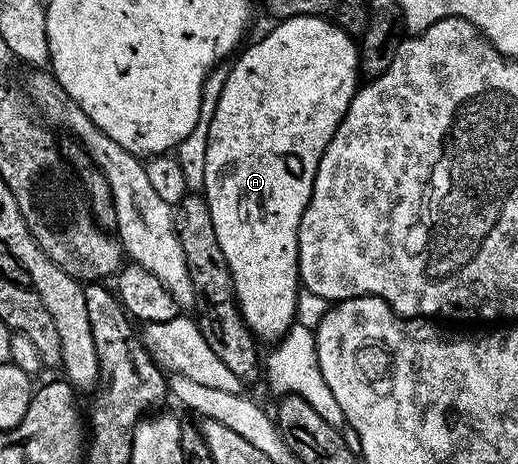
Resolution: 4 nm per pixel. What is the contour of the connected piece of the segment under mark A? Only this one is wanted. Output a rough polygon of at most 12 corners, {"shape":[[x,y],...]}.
{"shape":[[277,21],[228,70],[202,197],[261,343],[297,321],[298,228],[357,39]]}

